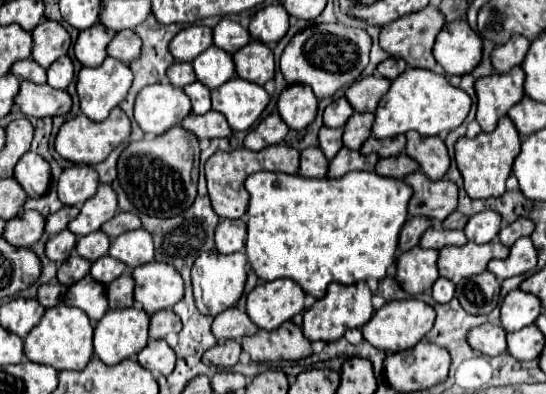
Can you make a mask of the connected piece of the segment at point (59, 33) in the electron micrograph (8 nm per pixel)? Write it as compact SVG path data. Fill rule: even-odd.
M50 19L38 23L38 27L32 31L32 39L32 59L38 61L42 67L50 67L58 57L66 55L70 47L68 31L60 23Z

